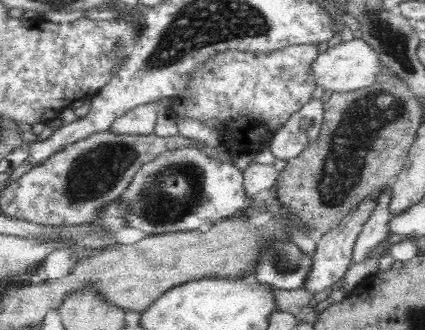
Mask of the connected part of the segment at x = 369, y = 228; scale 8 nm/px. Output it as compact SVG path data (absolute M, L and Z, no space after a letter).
M387 190L385 194L381 194L378 198L379 204L376 210L371 214L369 220L365 222L361 234L358 236L353 250L353 262L364 262L365 257L371 250L387 240L387 236L390 234L390 198L390 190Z

